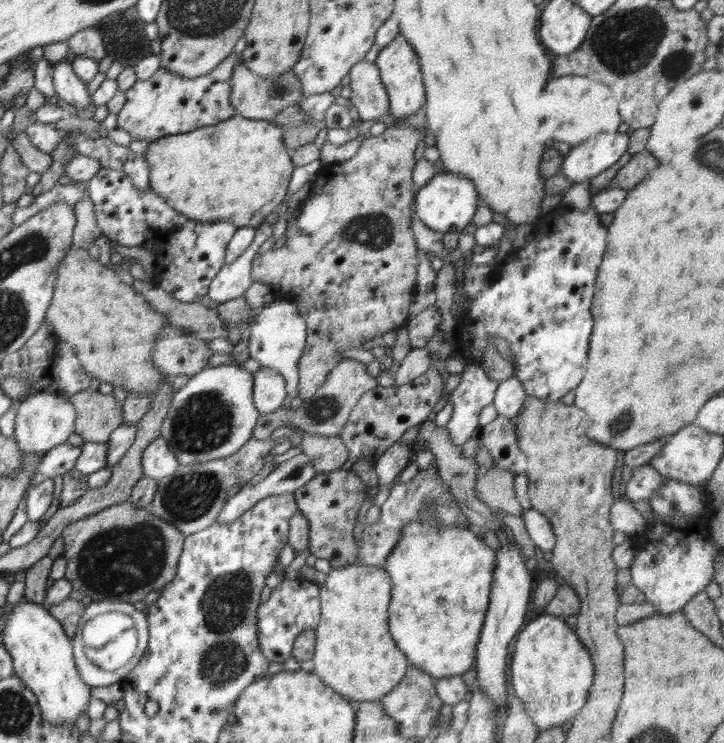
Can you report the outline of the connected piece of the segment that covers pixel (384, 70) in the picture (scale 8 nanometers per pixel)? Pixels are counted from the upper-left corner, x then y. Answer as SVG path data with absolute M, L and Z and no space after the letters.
M399 32L398 36L389 45L382 48L376 57L375 63L378 65L383 85L388 93L390 103L388 118L409 116L418 109L424 108L425 86L423 85L418 55L402 33Z

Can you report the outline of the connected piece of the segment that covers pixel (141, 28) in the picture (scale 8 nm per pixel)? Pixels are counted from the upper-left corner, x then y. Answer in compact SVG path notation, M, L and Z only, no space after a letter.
M135 6L102 18L96 28L104 37L107 56L125 67L135 67L146 55L152 54L150 42L159 38L155 22L144 24Z

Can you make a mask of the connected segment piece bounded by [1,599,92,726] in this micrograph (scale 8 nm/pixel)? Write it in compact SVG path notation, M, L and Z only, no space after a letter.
M21 599L6 619L2 645L13 660L13 669L37 695L38 706L46 722L60 726L75 722L91 701L92 687L81 678L72 654L72 639L62 623L49 613L46 605Z

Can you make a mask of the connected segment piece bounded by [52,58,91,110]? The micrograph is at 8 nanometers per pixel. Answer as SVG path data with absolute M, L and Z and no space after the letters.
M64 58L53 63L52 78L56 99L62 99L80 110L90 104L91 97L88 95L87 85L74 74L68 59Z

